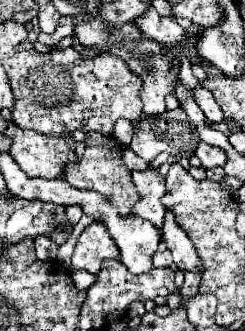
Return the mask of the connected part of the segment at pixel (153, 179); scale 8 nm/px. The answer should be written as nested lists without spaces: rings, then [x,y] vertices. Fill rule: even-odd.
[[[153,167],[147,171],[133,173],[133,185],[137,193],[141,195],[139,201],[131,209],[131,217],[145,217],[162,231],[163,217],[165,217],[165,207],[161,203],[165,195],[165,179],[155,173]]]

